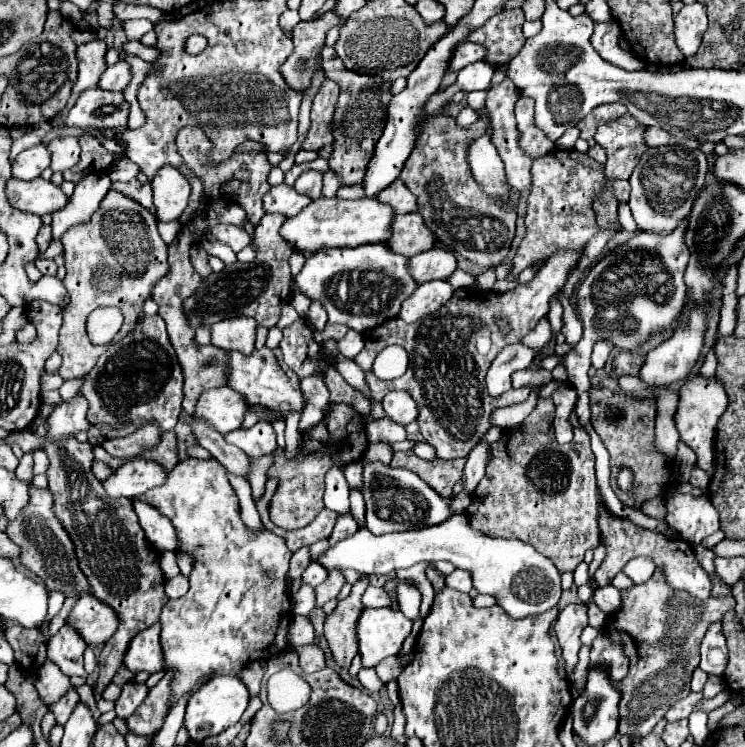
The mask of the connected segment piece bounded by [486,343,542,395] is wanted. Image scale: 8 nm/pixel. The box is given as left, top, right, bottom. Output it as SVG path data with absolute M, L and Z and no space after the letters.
M522 343L504 347L500 355L492 361L490 371L486 375L486 387L490 387L490 395L500 395L512 387L510 375L520 369L528 369L532 361L542 353L542 349L532 349Z

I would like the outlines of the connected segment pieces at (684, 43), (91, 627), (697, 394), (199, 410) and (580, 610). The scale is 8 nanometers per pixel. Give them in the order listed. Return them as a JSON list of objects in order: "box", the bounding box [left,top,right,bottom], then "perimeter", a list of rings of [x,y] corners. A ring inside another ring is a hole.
[{"box":[676,1,708,57],"perimeter":[[[696,1],[690,5],[684,5],[676,19],[676,45],[680,47],[680,51],[690,57],[698,51],[700,43],[702,43],[702,35],[708,27],[708,17],[706,17],[706,5]]]},{"box":[66,595,120,645],"perimeter":[[[84,595],[74,605],[66,623],[74,625],[78,633],[82,633],[86,643],[96,645],[96,643],[106,643],[118,631],[120,619],[110,605],[102,603],[94,595]]]},{"box":[674,375,728,475],"perimeter":[[[700,375],[686,381],[684,387],[680,389],[680,405],[678,411],[674,415],[676,421],[676,429],[680,433],[680,439],[694,449],[696,457],[698,457],[698,467],[704,469],[708,475],[714,473],[714,437],[716,437],[716,423],[720,419],[720,415],[724,413],[728,405],[728,397],[724,393],[724,387],[720,383],[716,383],[716,379],[702,379]]]},{"box":[196,387,248,435],"perimeter":[[[218,387],[214,391],[204,391],[196,403],[196,415],[208,419],[208,423],[222,435],[240,429],[244,415],[248,411],[248,403],[242,393],[230,387]]]},{"box":[554,603,588,679],"perimeter":[[[584,603],[566,605],[556,619],[554,629],[556,629],[556,637],[558,637],[560,647],[562,647],[562,657],[566,661],[568,679],[570,679],[570,673],[578,661],[578,651],[582,647],[580,633],[586,625],[588,625],[588,617],[586,617],[586,605]]]}]

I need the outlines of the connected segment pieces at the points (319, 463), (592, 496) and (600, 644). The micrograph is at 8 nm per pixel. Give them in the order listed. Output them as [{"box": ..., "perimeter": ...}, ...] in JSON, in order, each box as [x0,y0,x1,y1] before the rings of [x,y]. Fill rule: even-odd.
[{"box":[268,403,368,530],"perimeter":[[[336,403],[330,413],[308,433],[304,433],[304,447],[294,459],[286,459],[284,451],[278,447],[274,453],[274,467],[268,471],[268,477],[280,479],[280,485],[270,501],[270,519],[285,530],[296,530],[310,524],[325,507],[326,471],[336,465],[348,465],[360,459],[368,447],[368,439],[364,433],[364,423],[358,413],[350,405]]]},{"box":[468,399,600,573],"perimeter":[[[538,399],[536,409],[522,423],[524,435],[510,435],[506,443],[504,439],[492,443],[492,459],[486,467],[486,477],[476,487],[472,505],[468,507],[468,519],[472,529],[482,531],[488,537],[530,543],[564,573],[574,571],[576,565],[584,561],[584,553],[596,549],[600,543],[600,493],[588,431],[572,415],[574,439],[568,445],[558,445],[552,431],[552,419],[552,399]]]},{"box":[590,633,628,681],"perimeter":[[[600,633],[594,643],[592,643],[592,651],[590,651],[590,665],[596,663],[604,663],[608,665],[610,677],[614,681],[620,681],[626,677],[628,673],[628,659],[624,655],[624,649],[620,643],[612,643],[610,637],[606,633]]]}]

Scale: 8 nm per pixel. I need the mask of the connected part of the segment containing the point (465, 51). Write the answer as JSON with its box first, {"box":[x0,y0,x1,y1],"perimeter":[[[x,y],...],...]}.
{"box":[450,43,486,71],"perimeter":[[[460,43],[460,47],[454,51],[452,59],[450,59],[450,71],[460,71],[462,67],[476,63],[476,61],[484,61],[486,59],[486,47],[478,45],[478,43]]]}

